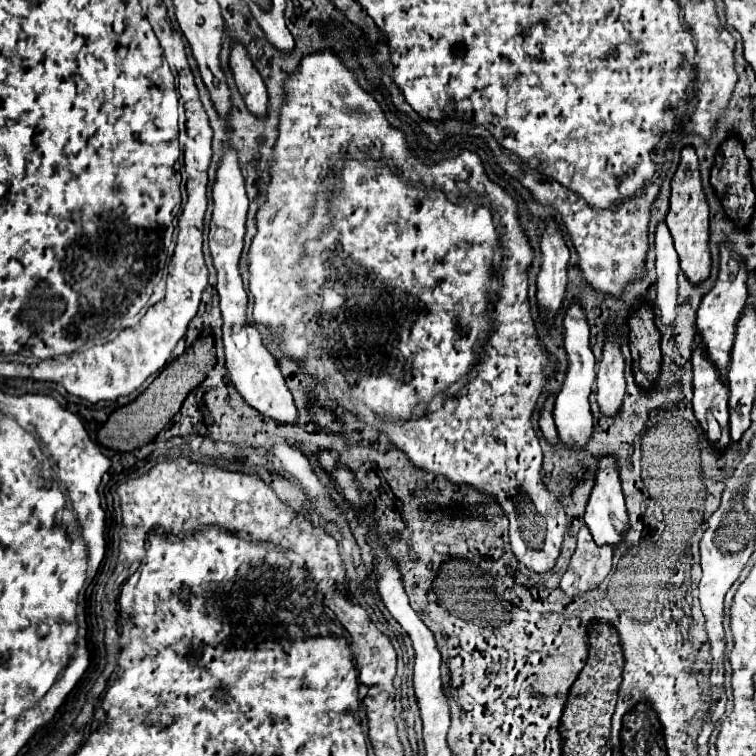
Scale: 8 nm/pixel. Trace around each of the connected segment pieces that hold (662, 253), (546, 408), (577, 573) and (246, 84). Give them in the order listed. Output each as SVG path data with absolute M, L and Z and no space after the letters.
M665 223L657 225L655 251L657 251L657 307L661 311L663 325L671 327L677 315L677 275L681 269L677 251L673 247L673 239Z
M549 397L541 409L541 415L539 415L539 429L541 433L545 435L545 439L551 443L551 445L557 445L559 439L557 439L557 429L555 429L555 423L553 423L553 403L555 403L555 397Z
M587 527L577 535L577 551L571 557L571 565L561 577L561 591L569 597L583 595L591 589L597 589L599 583L611 571L611 547L597 547L591 539Z
M241 45L231 47L231 71L235 75L237 89L245 101L247 109L255 117L267 115L267 103L269 103L267 87L265 87L259 71L253 67L251 59L247 57L245 47L241 47Z

